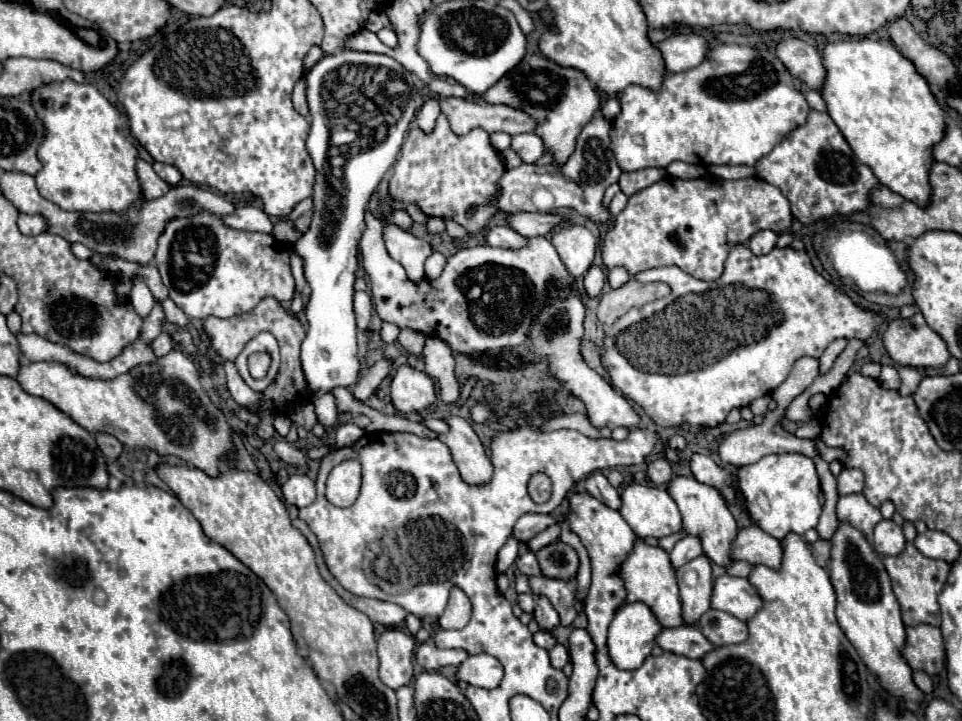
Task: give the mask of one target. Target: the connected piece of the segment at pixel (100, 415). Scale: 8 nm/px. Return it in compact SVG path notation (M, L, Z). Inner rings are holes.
M169 351L153 363L139 365L107 381L83 377L57 361L23 363L17 381L27 393L51 401L89 433L111 433L125 445L177 455L209 475L219 473L219 457L227 449L231 429L223 413L203 391L193 359L183 351Z

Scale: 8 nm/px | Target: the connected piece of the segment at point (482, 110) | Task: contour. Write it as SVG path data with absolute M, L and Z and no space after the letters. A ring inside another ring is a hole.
M445 97L439 101L439 105L455 135L467 135L475 127L481 127L487 133L505 131L509 135L517 135L529 133L535 127L531 125L531 117L507 105L487 105L459 97Z

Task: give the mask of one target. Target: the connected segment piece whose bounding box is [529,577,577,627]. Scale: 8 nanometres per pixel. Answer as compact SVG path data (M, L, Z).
M529 577L529 585L533 595L545 595L555 611L559 613L561 625L569 627L573 619L577 617L575 611L575 591L569 587L567 581L563 579L551 579L551 577Z

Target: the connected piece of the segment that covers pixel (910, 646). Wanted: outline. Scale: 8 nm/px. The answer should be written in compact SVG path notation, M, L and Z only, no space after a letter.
M915 625L905 627L907 639L903 647L903 657L911 669L921 669L927 675L937 675L943 669L945 647L939 627Z

